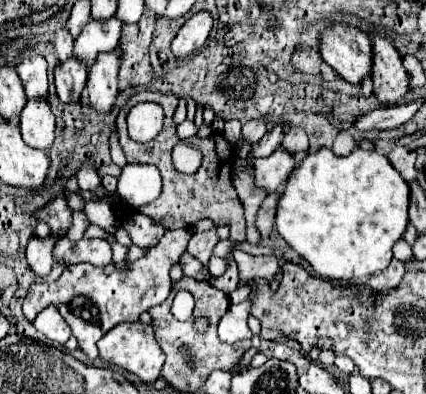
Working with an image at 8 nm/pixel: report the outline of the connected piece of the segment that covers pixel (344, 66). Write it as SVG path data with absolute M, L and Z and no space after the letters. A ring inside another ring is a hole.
M346 22L328 26L320 34L318 48L322 60L346 82L360 84L366 76L370 76L372 42L362 30L352 28Z

